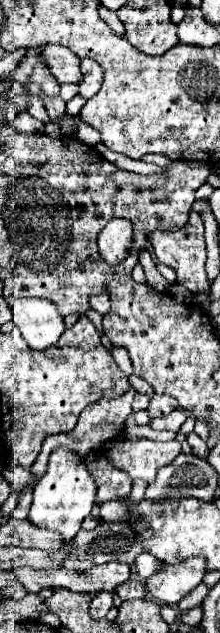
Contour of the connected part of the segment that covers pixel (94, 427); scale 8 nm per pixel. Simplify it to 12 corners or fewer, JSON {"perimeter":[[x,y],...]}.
{"perimeter":[[135,389],[93,403],[71,433],[43,441],[33,485],[47,471],[59,445],[86,456],[123,429]]}

